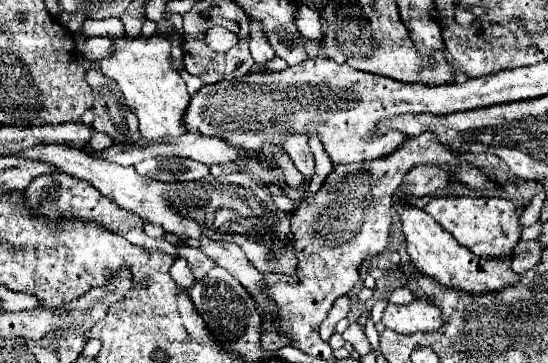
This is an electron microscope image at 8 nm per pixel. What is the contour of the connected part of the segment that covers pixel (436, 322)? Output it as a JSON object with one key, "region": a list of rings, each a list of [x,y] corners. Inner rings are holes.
{"region":[[[417,297],[409,305],[393,305],[389,303],[383,311],[381,323],[397,333],[435,333],[443,325],[443,317],[439,307],[431,305],[427,297]]]}

